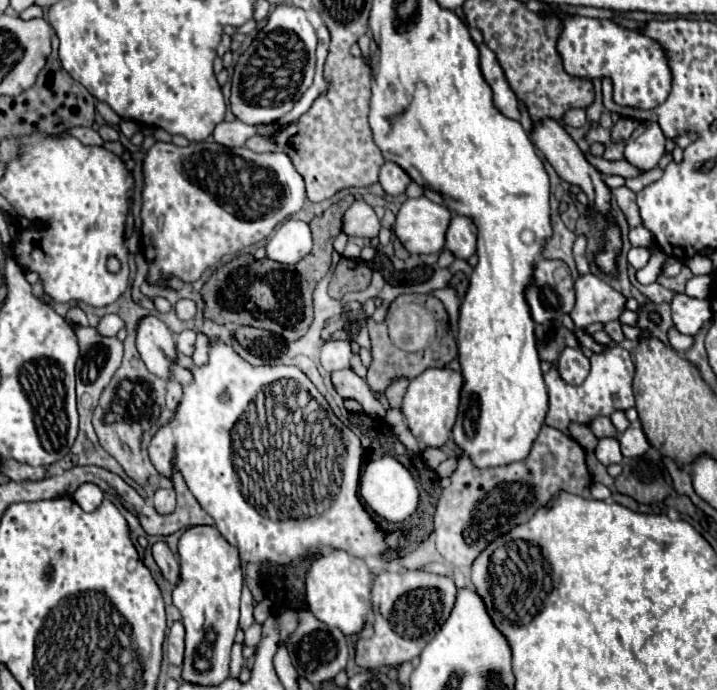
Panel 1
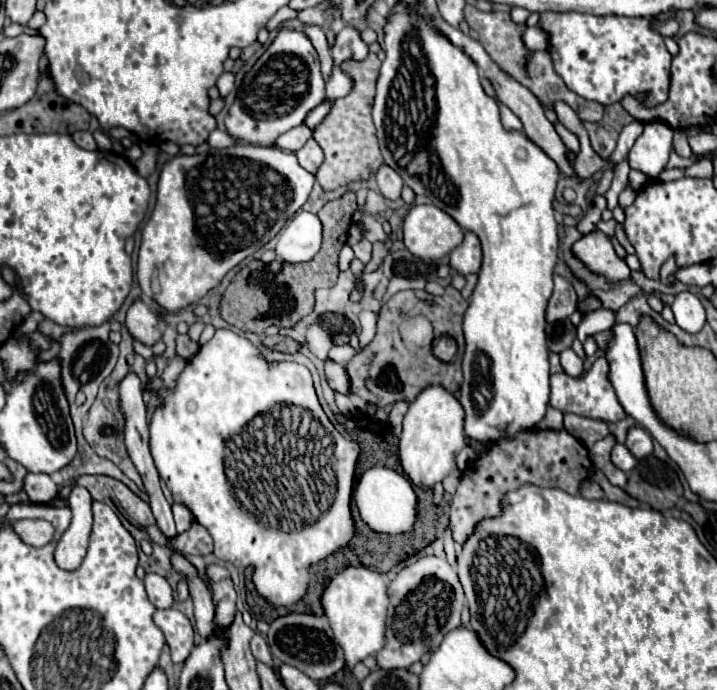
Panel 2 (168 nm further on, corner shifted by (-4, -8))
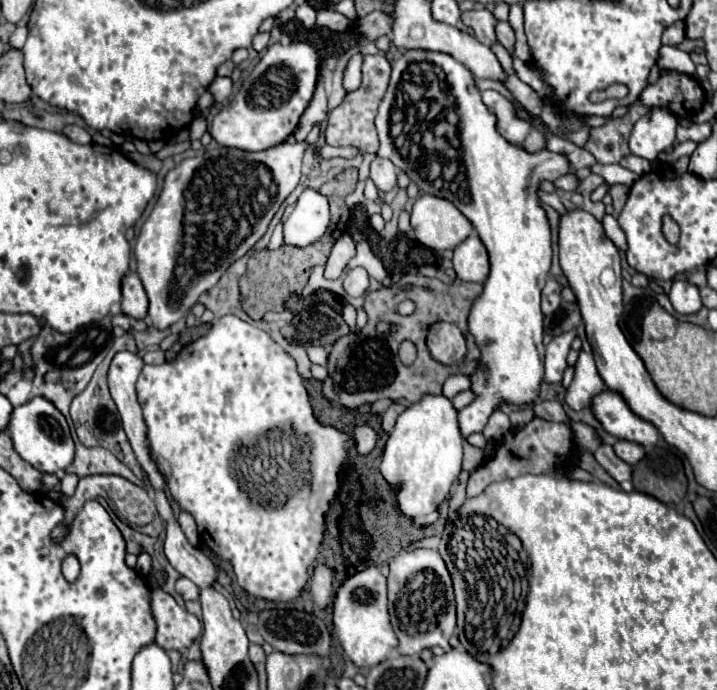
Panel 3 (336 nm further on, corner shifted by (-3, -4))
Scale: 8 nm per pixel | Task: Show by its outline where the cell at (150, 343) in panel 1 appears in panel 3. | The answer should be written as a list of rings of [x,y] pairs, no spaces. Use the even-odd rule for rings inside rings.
[[[128,273],[122,283],[122,311],[132,319],[148,315],[148,297],[136,273]]]

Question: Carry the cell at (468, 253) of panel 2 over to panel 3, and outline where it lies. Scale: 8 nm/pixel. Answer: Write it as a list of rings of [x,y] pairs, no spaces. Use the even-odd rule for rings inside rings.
[[[474,233],[454,249],[452,263],[454,263],[454,271],[456,271],[458,279],[462,279],[462,281],[484,283],[484,279],[488,277],[488,271],[490,271],[486,247]]]

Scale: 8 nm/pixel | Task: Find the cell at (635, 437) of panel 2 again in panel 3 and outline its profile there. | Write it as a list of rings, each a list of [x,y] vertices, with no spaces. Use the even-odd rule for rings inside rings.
[[[610,389],[594,399],[592,411],[596,419],[604,425],[604,429],[618,439],[626,439],[644,447],[658,441],[658,429],[652,423],[634,415],[626,401]]]

